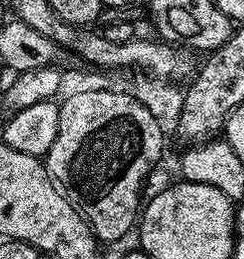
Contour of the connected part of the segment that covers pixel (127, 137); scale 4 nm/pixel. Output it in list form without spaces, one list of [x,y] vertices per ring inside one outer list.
[[[81,91],[80,93],[72,93],[64,96],[64,101],[59,105],[60,127],[57,131],[57,137],[53,141],[53,145],[45,156],[45,164],[48,173],[52,178],[65,190],[66,196],[70,198],[76,209],[87,218],[91,229],[94,231],[96,238],[100,242],[103,241],[119,241],[127,232],[134,230],[137,225],[137,218],[141,213],[141,200],[139,201],[139,193],[144,192],[147,176],[156,165],[160,164],[163,153],[163,129],[159,126],[160,118],[147,110],[136,97],[130,97],[125,94],[115,94],[113,91]]]

